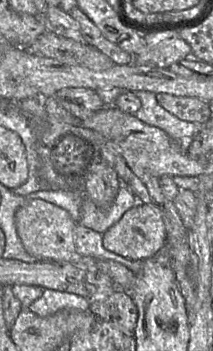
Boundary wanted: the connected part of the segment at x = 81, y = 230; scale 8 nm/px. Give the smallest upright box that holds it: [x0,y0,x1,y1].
[74,225,141,273]

